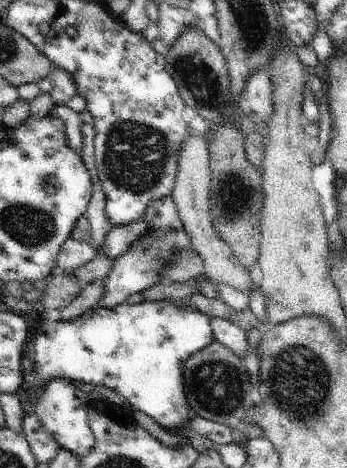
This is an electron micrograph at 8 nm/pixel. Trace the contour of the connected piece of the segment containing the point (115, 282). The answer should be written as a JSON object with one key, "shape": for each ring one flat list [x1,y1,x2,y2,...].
{"shape":[[172,194,156,199,146,209,143,218,149,225,149,231,130,245,130,248,118,257,110,274,105,280,105,293,96,307,113,307,125,302,134,292,146,291,156,283,162,283,163,269,180,255,182,251,192,249,193,240,185,229]]}

